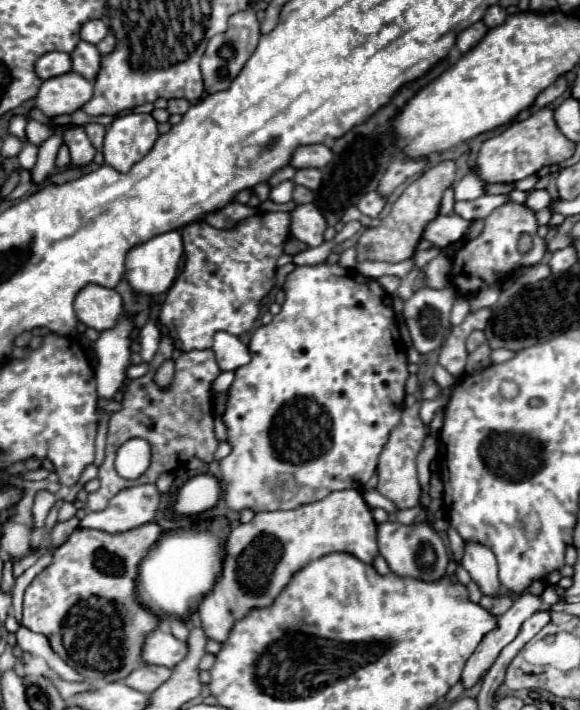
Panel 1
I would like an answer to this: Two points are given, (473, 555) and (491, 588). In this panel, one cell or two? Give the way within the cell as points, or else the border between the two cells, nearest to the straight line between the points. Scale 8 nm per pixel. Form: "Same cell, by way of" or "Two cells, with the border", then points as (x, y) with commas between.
Same cell, by way of (483, 571)

